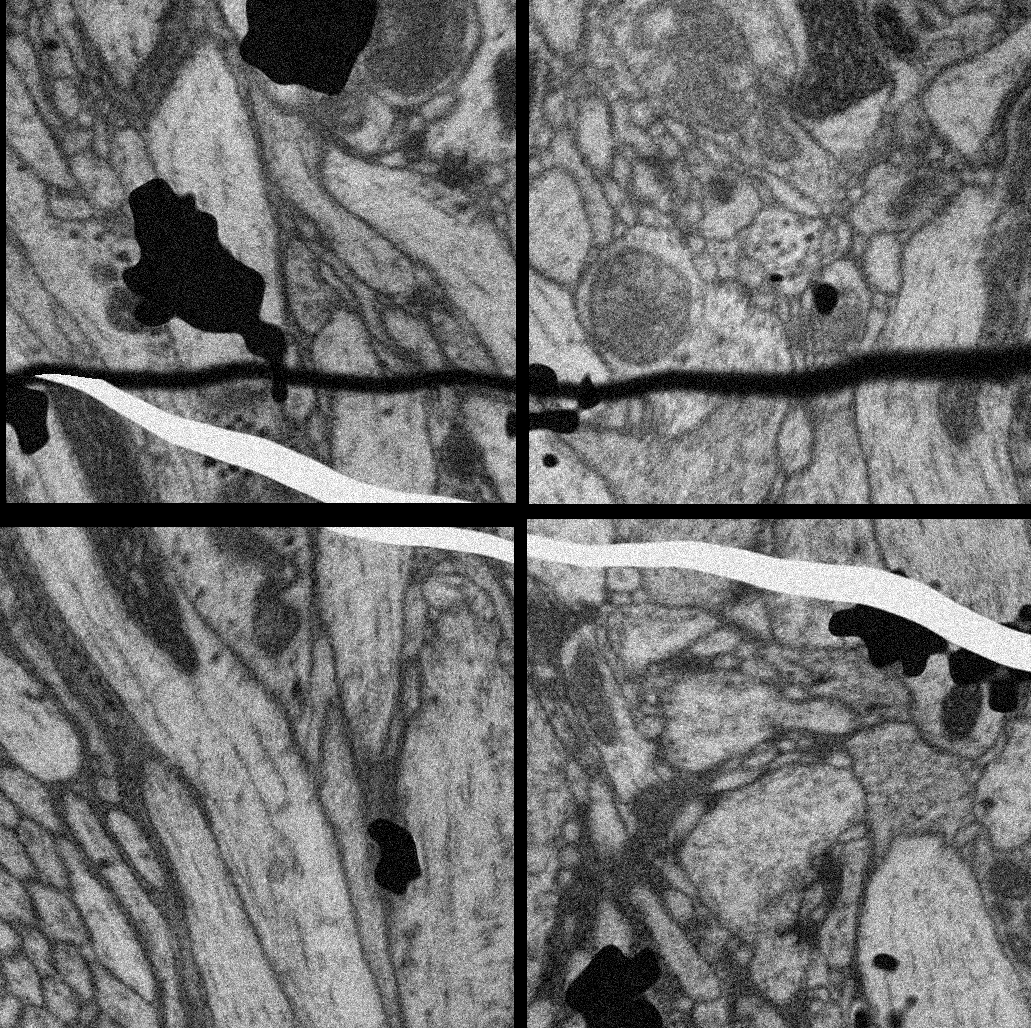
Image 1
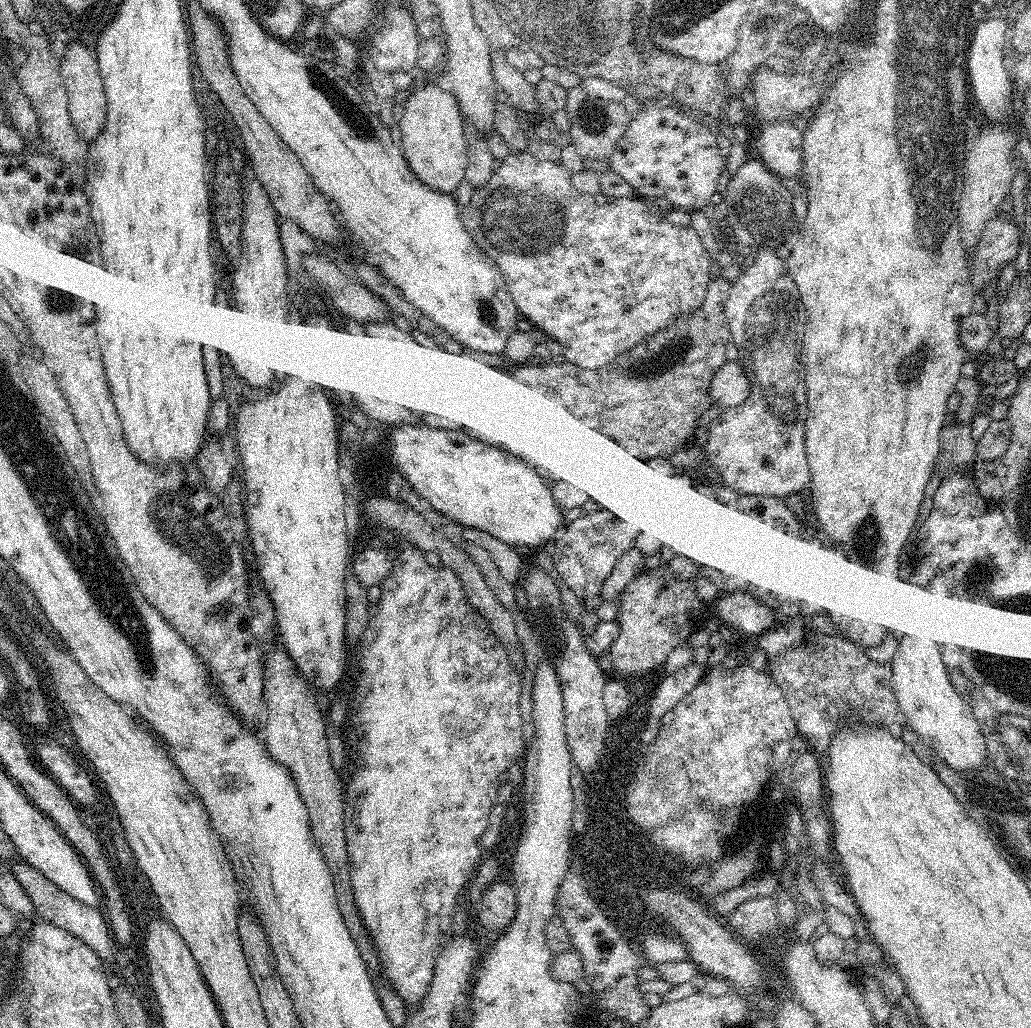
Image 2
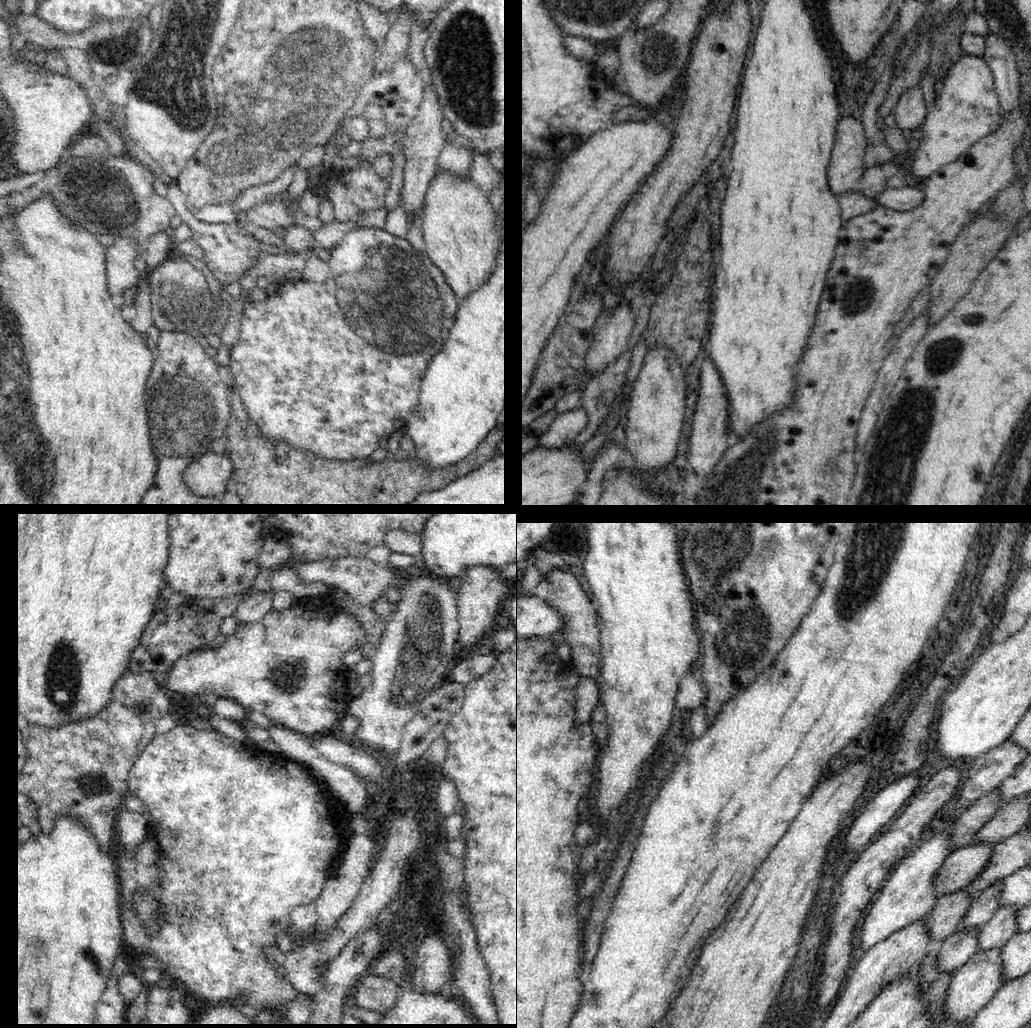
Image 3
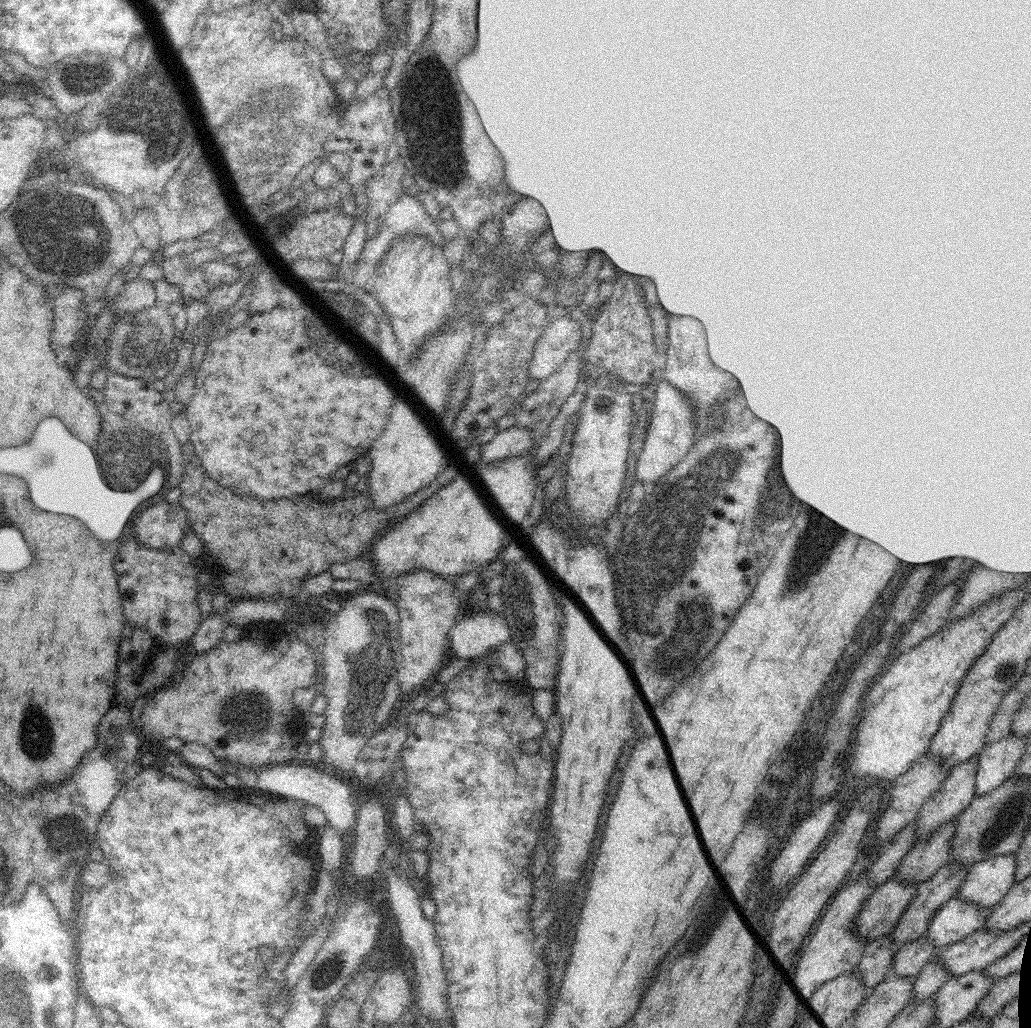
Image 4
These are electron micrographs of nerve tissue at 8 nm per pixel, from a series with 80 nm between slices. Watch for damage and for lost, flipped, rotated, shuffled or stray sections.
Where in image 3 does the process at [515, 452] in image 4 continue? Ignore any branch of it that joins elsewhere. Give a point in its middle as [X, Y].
[562, 430]

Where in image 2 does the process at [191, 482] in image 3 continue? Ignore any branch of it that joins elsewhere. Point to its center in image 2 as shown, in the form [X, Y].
[731, 389]

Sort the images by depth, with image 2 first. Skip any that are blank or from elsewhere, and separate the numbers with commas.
2, 1, 3, 4

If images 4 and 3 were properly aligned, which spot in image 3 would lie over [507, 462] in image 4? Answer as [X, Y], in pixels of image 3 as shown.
[577, 440]

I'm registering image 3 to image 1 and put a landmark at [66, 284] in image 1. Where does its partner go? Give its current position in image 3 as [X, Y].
[914, 271]

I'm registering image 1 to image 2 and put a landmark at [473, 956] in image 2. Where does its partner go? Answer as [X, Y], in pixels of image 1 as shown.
[549, 1027]

